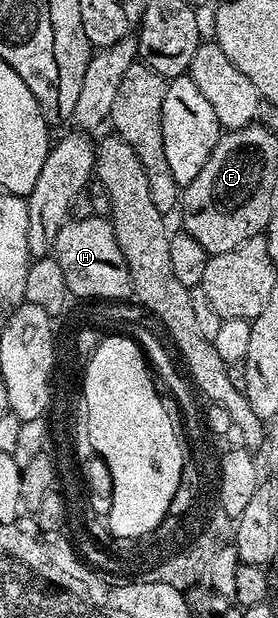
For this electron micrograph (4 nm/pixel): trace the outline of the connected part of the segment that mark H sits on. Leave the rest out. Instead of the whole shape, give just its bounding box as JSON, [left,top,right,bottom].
[53,214,131,302]

